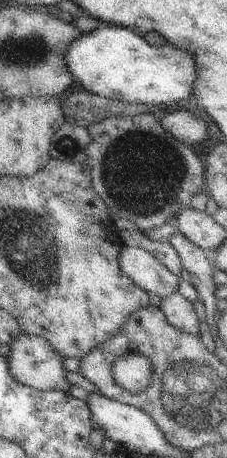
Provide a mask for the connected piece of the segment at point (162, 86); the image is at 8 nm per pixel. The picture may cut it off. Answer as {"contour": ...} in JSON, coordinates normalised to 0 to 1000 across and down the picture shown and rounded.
{"contour":[[[471,55],[361,72],[357,81],[339,81],[295,103],[278,124],[282,138],[295,138],[295,155],[330,168],[326,194],[392,199],[463,216],[542,218],[573,227],[731,229],[833,216],[855,207],[850,181],[877,168],[859,116],[824,107],[780,107],[780,98],[731,96],[718,103],[692,103],[692,98],[674,103],[595,68],[551,61],[507,63]]]}

